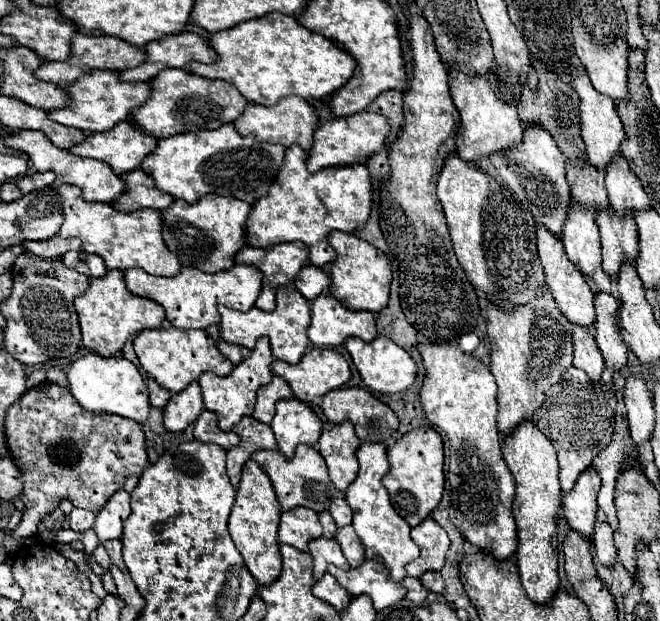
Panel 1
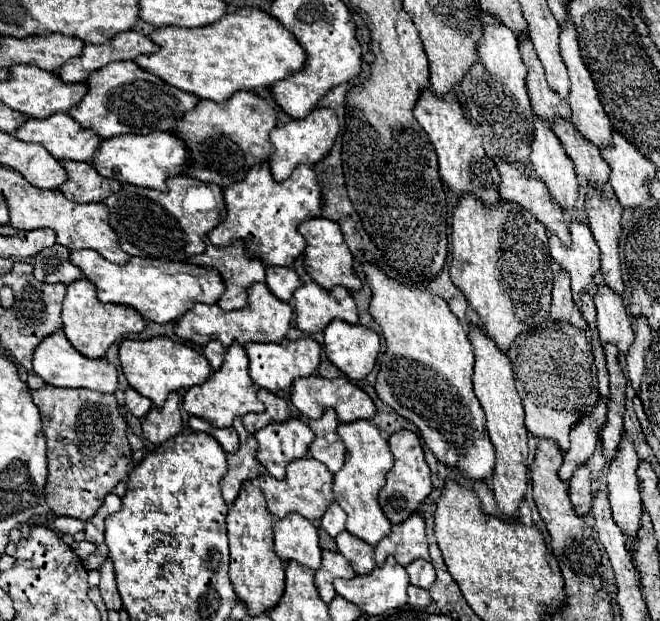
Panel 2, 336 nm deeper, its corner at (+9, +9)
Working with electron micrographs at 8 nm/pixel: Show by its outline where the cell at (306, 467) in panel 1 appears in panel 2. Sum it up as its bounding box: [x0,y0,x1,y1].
[257,458,333,520]

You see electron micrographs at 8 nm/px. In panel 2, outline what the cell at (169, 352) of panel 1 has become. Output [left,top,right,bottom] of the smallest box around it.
[119,336,213,406]

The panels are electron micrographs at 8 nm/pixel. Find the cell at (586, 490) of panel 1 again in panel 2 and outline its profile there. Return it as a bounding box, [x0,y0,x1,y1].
[559,400,607,482]

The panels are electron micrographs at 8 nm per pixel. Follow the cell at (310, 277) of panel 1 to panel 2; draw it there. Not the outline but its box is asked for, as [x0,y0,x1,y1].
[265,266,301,302]

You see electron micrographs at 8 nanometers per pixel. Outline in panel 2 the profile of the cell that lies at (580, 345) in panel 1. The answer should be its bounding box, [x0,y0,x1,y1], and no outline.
[549,272,587,330]

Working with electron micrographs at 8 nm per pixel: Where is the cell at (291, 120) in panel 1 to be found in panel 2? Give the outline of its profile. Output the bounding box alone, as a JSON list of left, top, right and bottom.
[175,92,277,188]

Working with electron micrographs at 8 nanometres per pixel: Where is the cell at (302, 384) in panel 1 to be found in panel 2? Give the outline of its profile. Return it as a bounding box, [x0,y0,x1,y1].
[243,338,321,392]

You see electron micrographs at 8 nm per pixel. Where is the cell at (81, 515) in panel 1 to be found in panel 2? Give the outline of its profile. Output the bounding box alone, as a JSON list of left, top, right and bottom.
[55,516,85,534]

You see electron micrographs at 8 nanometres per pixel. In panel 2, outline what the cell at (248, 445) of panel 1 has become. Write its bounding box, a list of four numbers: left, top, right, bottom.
[221,418,267,504]

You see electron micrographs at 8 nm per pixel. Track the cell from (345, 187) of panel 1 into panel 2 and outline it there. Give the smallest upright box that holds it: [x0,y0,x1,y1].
[207,162,323,266]

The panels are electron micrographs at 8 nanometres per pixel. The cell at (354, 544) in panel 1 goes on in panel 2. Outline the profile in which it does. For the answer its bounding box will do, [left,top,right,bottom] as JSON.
[335,530,375,574]

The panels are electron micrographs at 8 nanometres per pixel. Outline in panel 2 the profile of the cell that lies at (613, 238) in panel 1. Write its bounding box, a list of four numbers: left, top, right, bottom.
[553,126,611,186]

